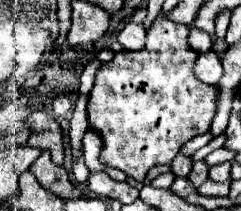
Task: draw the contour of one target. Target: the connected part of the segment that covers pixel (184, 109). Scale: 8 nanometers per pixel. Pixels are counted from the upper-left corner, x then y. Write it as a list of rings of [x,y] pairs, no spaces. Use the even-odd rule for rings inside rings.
[[[158,17],[148,29],[144,49],[120,51],[114,55],[112,61],[102,63],[96,73],[96,83],[88,99],[88,123],[90,129],[100,133],[104,141],[100,161],[104,165],[124,171],[136,181],[144,181],[146,171],[150,167],[172,163],[172,159],[186,141],[206,133],[206,127],[210,127],[212,117],[216,113],[214,85],[200,83],[192,73],[198,55],[188,47],[189,33],[188,25],[168,21],[166,17]]]

